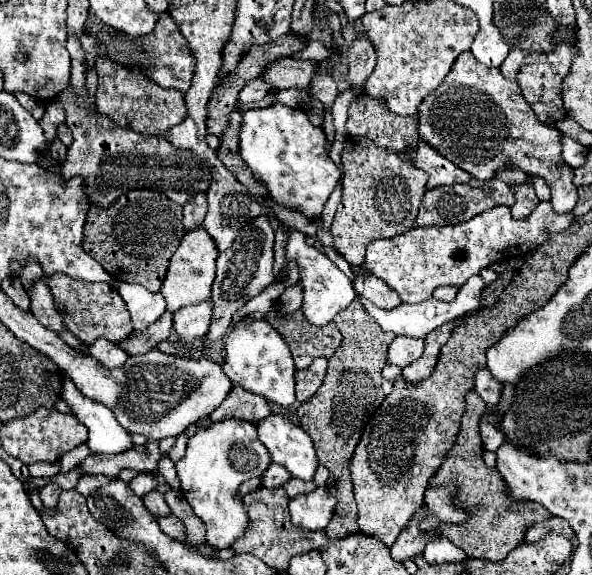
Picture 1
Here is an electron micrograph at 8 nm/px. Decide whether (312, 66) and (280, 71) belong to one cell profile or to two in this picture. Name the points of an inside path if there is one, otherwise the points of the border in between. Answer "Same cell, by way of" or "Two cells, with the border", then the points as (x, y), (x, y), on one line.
Same cell, by way of (302, 75)

